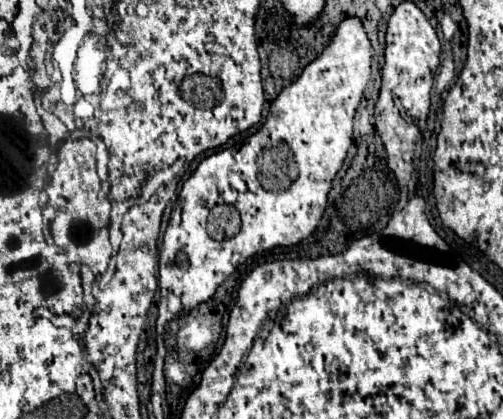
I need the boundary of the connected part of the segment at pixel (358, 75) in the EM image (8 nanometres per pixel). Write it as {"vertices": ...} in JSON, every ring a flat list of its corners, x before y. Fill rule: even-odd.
{"vertices":[[345,18,341,26,337,28,335,36,331,38,329,48,325,48,315,62,311,62,301,76,287,86,271,104,267,120,259,132,255,132,249,138,249,154,237,154,233,156,227,150,215,152,201,160,197,170,189,176,189,180,183,184,181,194,178,194,177,203,181,204,181,224,171,225,170,220,167,232,163,236,163,242,159,253,159,318,156,320,156,349,152,378,152,392,165,396,164,360,167,350,164,343,165,324,171,320,171,312,167,310,167,294,173,292,183,306,183,312,189,312,201,302,207,302,217,286,231,276,240,264,256,254,265,250,271,250,275,246,295,246,303,238,311,236,315,228,319,226,325,206,327,206,327,194,331,190,331,182,335,174,341,170,343,160,353,144,353,118,355,108,359,106,361,94,367,86,371,74,371,44,365,36,365,30,359,22,359,18],[237,172,243,176,243,182,247,186,245,192,239,192,231,186,229,174],[215,204,231,204,241,214,241,232,233,236,231,240,217,242,209,238,205,232,207,216]]}

